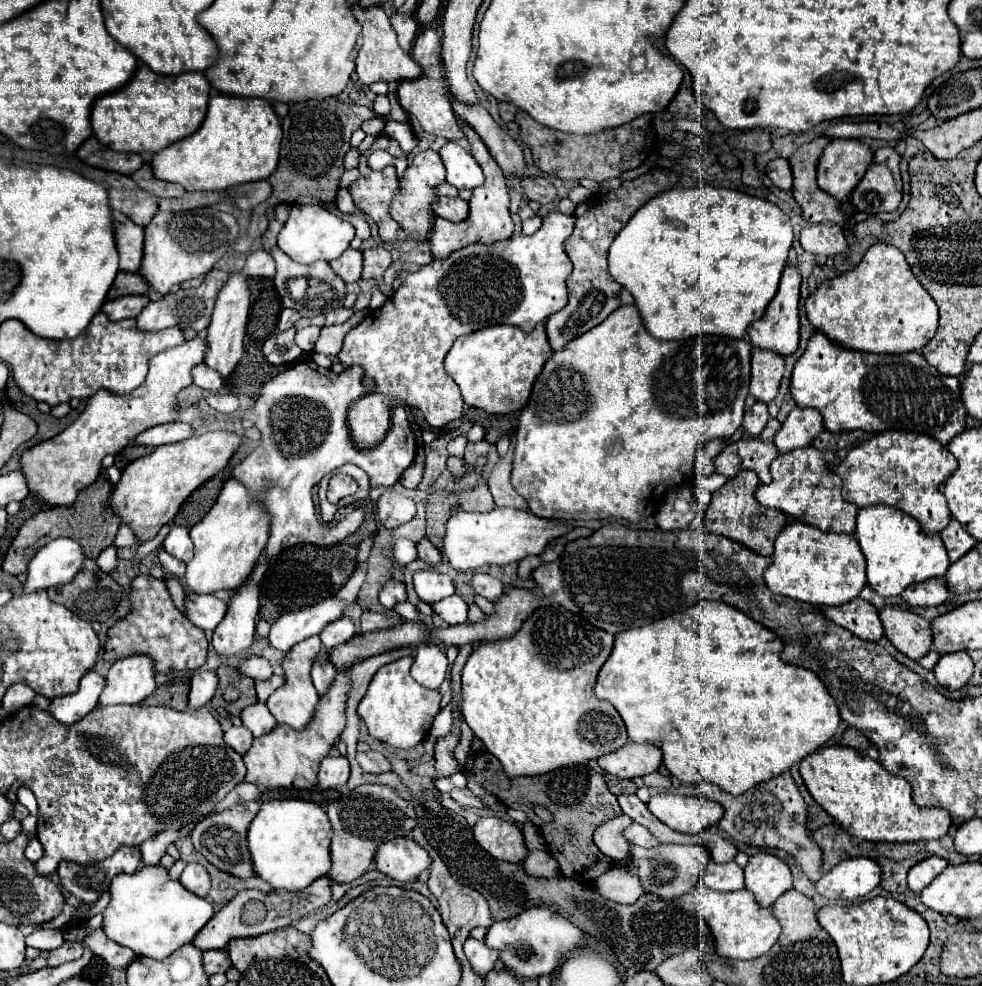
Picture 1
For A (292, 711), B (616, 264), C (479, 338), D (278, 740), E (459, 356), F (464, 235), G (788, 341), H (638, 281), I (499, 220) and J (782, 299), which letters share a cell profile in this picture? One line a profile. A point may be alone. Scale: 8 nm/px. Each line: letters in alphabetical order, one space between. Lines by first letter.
A
B H
C E
D
F I
G J

